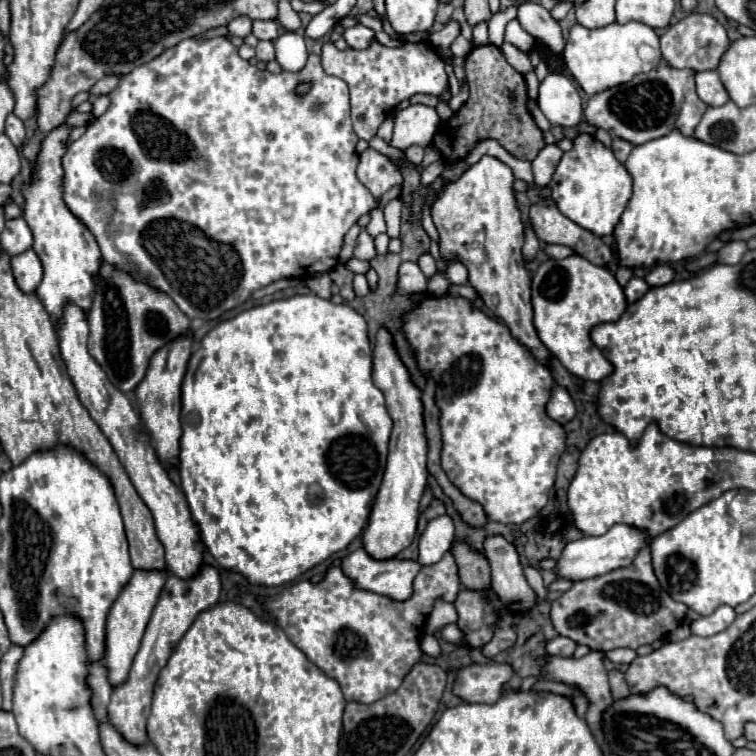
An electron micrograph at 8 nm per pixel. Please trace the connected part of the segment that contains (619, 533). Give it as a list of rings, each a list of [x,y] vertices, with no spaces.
[[[615,524],[603,536],[583,536],[575,542],[569,542],[563,548],[563,554],[557,558],[557,566],[555,566],[557,580],[585,580],[585,578],[595,578],[595,576],[607,574],[615,568],[629,566],[633,562],[637,550],[641,550],[647,544],[649,544],[649,538],[645,536],[645,532],[625,526],[625,524]]]

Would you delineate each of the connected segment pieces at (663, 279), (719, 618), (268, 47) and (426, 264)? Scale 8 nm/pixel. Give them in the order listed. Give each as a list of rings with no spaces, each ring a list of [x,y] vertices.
[[[659,264],[655,266],[647,276],[645,276],[645,282],[649,286],[663,286],[663,284],[669,284],[673,280],[673,270],[665,264]]]
[[[719,606],[713,614],[701,616],[691,624],[691,634],[695,636],[713,636],[717,632],[723,632],[733,620],[735,620],[735,610],[731,606]]]
[[[259,42],[255,50],[257,50],[257,60],[263,60],[263,62],[275,60],[275,46],[273,46],[273,42]]]
[[[425,252],[425,254],[421,254],[419,256],[419,268],[423,270],[423,274],[427,276],[427,278],[431,278],[433,274],[435,274],[435,270],[437,270],[437,264],[435,264],[435,258],[429,254],[429,252]]]

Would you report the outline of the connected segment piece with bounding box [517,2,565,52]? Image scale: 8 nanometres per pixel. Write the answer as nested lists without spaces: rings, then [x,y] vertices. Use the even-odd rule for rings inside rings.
[[[535,2],[519,4],[517,20],[521,22],[521,26],[531,36],[541,40],[553,52],[561,52],[563,50],[565,42],[563,42],[563,36],[561,36],[561,28],[559,28],[559,24],[551,18],[551,14],[543,6],[539,6]]]

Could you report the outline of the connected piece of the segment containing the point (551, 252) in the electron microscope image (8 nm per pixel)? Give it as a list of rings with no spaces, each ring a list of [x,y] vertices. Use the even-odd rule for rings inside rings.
[[[549,245],[544,251],[548,256],[555,260],[561,260],[574,254],[571,248],[562,245]]]

